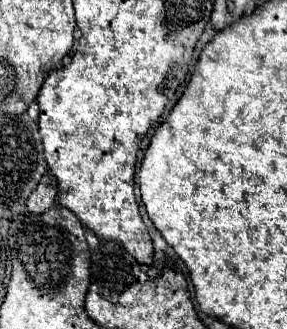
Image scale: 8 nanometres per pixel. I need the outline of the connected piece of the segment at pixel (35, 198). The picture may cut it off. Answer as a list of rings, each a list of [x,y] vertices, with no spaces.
[[[45,172],[39,186],[33,190],[33,194],[27,198],[27,208],[33,216],[39,216],[43,212],[47,212],[49,208],[53,208],[55,204],[55,194],[57,194],[57,182],[55,178]]]

